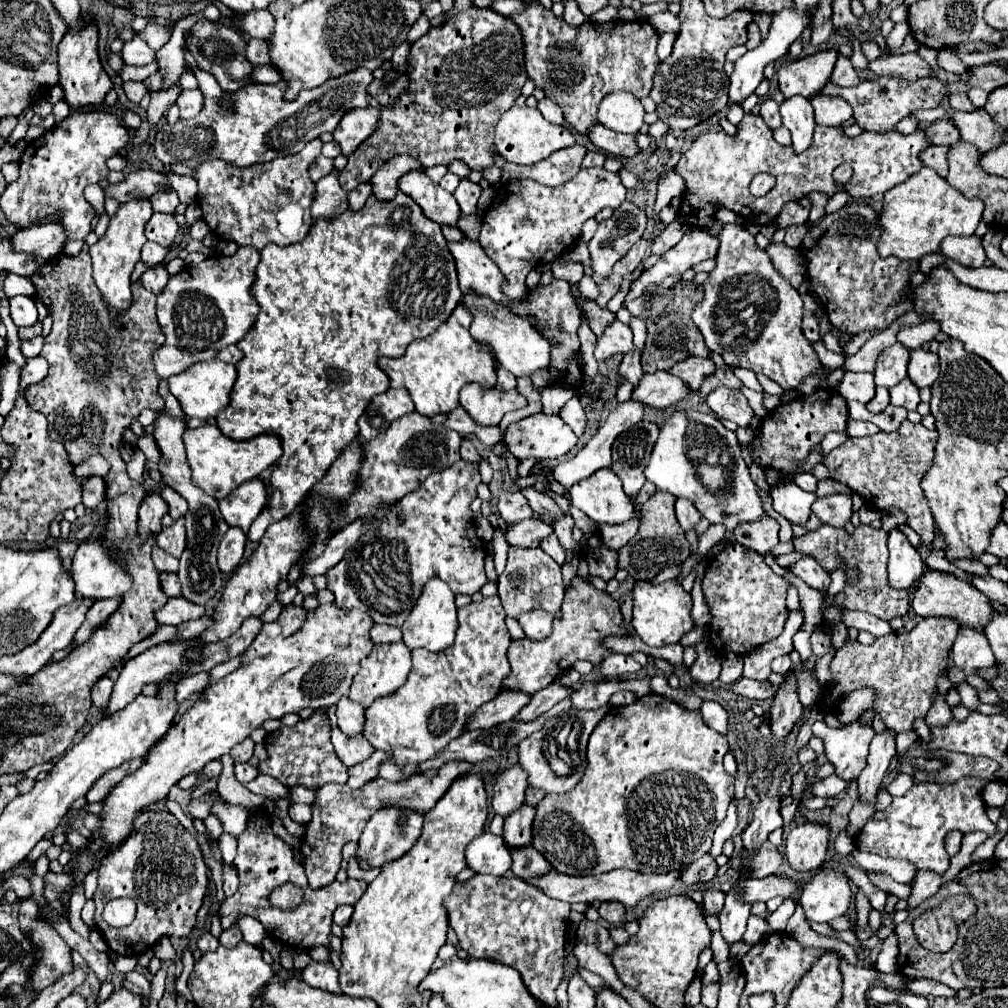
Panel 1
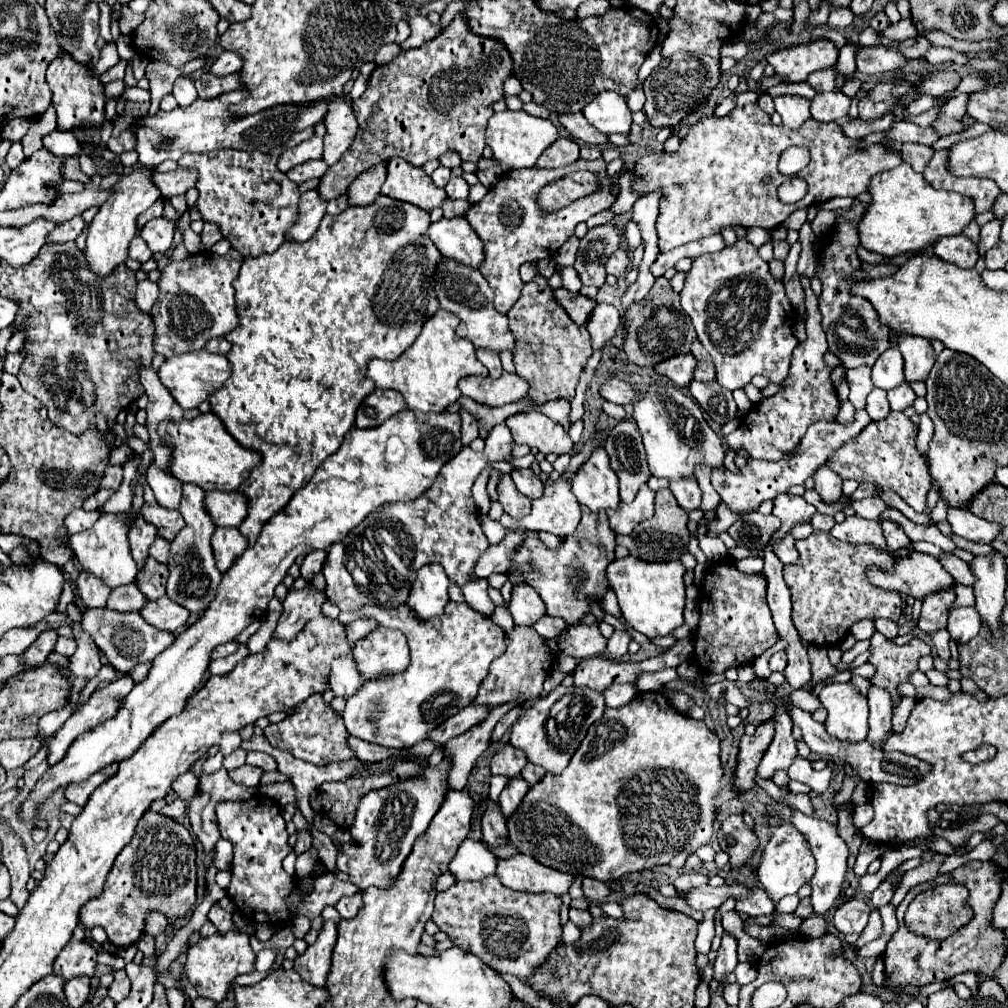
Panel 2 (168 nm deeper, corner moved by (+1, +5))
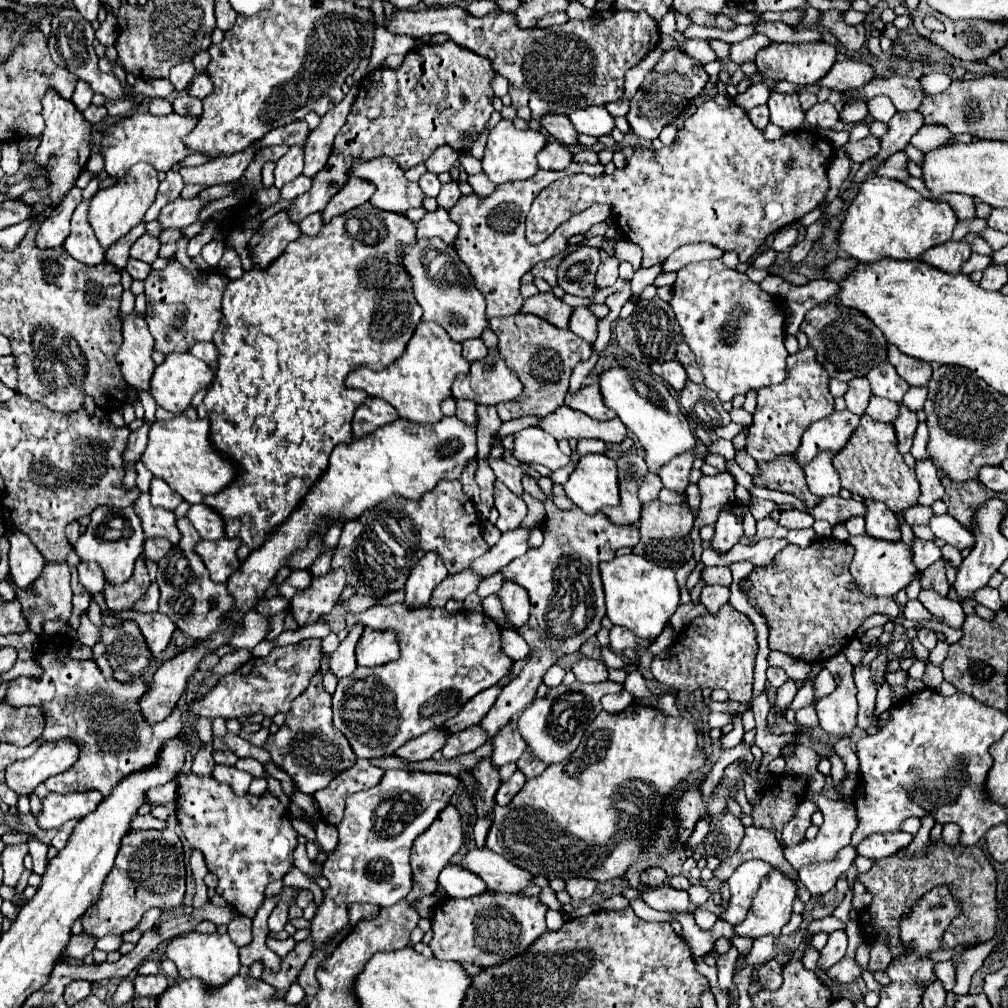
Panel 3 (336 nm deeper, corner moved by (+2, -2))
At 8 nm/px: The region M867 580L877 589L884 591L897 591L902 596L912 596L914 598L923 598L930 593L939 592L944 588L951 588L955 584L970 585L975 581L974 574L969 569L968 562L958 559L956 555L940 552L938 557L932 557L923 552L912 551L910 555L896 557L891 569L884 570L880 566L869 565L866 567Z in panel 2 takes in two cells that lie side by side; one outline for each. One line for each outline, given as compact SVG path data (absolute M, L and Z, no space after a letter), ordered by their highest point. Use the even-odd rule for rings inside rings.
M918 551L896 557L891 569L884 570L880 566L869 565L866 567L866 576L873 587L884 591L897 591L904 597L911 595L914 598L923 598L929 596L930 593L955 586L954 578L950 577L950 574L940 565L937 557Z
M940 552L937 557L938 562L954 578L955 584L970 585L975 581L974 574L969 569L968 562L958 559L956 555Z

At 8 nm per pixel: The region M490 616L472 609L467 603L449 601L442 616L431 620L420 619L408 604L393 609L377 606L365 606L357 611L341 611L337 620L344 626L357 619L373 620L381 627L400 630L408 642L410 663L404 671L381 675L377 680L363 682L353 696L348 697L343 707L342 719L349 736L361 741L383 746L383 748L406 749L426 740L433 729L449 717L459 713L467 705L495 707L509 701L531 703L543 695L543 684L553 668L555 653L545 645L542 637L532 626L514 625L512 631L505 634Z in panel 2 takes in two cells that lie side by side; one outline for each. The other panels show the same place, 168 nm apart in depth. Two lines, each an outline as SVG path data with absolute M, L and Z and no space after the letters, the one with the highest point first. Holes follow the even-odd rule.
M449 601L442 616L431 620L420 619L408 604L393 609L365 606L357 611L341 611L337 620L344 626L357 619L373 620L381 627L400 630L408 642L410 663L404 671L381 675L377 680L363 682L353 696L348 697L343 707L342 719L349 736L383 748L406 749L426 740L433 729L449 717L459 713L477 697L478 688L489 673L490 664L506 651L506 634L490 616L472 609L467 603Z
M514 625L512 631L506 634L506 651L490 664L489 673L478 688L477 697L471 704L495 707L509 701L531 703L543 695L543 684L546 676L553 668L555 653L545 645L542 637L532 626Z

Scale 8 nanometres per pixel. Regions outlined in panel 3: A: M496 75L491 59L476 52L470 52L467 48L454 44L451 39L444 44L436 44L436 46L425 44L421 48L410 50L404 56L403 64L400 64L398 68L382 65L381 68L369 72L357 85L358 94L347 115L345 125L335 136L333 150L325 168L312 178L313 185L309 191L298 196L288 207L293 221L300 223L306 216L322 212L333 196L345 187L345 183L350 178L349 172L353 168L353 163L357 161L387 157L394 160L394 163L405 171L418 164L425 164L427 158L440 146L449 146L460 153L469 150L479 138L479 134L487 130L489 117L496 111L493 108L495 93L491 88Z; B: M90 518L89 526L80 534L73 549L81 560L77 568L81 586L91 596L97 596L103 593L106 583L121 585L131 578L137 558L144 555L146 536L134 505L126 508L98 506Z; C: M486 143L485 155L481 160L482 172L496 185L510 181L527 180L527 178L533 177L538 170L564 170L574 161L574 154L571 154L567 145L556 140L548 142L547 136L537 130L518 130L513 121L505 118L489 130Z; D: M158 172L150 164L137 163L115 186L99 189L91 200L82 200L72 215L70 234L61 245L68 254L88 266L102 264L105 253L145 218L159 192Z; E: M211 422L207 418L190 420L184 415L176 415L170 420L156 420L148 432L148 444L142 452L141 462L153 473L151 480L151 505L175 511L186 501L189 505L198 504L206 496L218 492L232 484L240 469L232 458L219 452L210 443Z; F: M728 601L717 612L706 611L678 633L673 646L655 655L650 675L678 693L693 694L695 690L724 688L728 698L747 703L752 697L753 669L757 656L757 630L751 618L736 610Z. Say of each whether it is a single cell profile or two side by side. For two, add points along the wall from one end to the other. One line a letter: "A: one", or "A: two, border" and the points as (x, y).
A: one
B: two, border (81, 561), (94, 562), (102, 571), (106, 582)
C: two, border (548, 142), (536, 154), (537, 164), (540, 169)
D: two, border (91, 200), (88, 207), (87, 220), (96, 240), (105, 251)
E: two, border (155, 477), (160, 477), (183, 500)
F: one

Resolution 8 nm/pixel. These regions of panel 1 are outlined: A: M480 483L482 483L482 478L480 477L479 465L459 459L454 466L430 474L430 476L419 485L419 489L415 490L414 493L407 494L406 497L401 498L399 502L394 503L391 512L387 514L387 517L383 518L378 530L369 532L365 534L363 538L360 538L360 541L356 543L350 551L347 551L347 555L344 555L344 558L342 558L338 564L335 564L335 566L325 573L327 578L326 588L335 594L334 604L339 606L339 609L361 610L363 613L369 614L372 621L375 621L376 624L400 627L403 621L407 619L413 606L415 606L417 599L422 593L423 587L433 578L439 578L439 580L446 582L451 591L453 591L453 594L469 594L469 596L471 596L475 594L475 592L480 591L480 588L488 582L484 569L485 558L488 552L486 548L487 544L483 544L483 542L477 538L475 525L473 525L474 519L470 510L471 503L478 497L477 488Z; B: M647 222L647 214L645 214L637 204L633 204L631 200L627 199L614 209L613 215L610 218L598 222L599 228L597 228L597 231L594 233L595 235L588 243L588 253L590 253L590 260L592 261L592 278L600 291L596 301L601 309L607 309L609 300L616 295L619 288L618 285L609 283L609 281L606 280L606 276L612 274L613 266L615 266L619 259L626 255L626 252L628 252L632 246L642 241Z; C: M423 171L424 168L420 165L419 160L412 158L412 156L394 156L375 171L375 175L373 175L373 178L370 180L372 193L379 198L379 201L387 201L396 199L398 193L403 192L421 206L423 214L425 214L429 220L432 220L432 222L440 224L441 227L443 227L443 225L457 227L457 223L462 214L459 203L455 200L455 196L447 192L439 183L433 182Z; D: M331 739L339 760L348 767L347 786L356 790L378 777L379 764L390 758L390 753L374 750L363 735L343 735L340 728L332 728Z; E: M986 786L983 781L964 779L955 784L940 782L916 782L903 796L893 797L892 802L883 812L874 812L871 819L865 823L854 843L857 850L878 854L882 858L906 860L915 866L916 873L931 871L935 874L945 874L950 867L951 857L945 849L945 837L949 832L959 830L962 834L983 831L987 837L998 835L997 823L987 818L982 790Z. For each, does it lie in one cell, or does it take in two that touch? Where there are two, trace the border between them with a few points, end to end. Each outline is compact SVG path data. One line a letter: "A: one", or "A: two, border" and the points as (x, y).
A: one
B: one
C: two, border (422, 171), (414, 170), (406, 173), (397, 182), (397, 187), (400, 191)
D: two, border (374, 751), (366, 758), (348, 767)
E: one

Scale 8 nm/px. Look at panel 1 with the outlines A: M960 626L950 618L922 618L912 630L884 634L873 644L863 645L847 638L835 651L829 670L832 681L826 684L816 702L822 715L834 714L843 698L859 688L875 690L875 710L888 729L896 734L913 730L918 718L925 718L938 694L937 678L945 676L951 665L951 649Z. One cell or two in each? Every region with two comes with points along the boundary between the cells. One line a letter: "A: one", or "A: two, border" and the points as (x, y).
A: one

